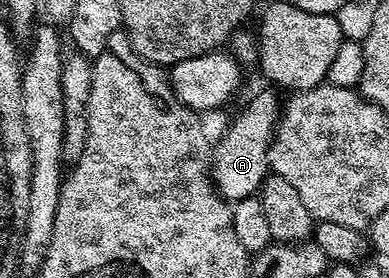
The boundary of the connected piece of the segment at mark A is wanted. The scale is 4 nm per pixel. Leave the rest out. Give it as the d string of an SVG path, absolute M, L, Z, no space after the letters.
M274 90L271 91L257 92L244 105L243 112L228 125L223 140L214 144L211 153L211 179L219 194L228 201L254 196L267 180L271 165L267 154L281 114L281 99L274 95Z

